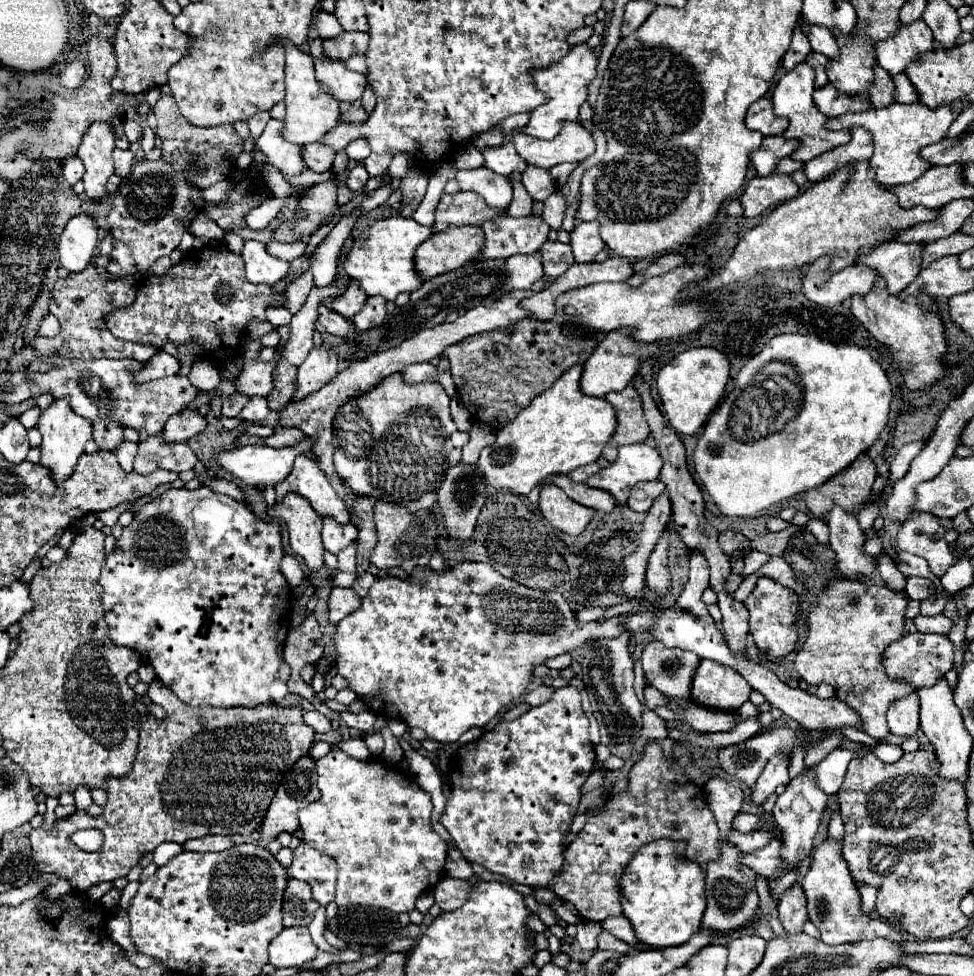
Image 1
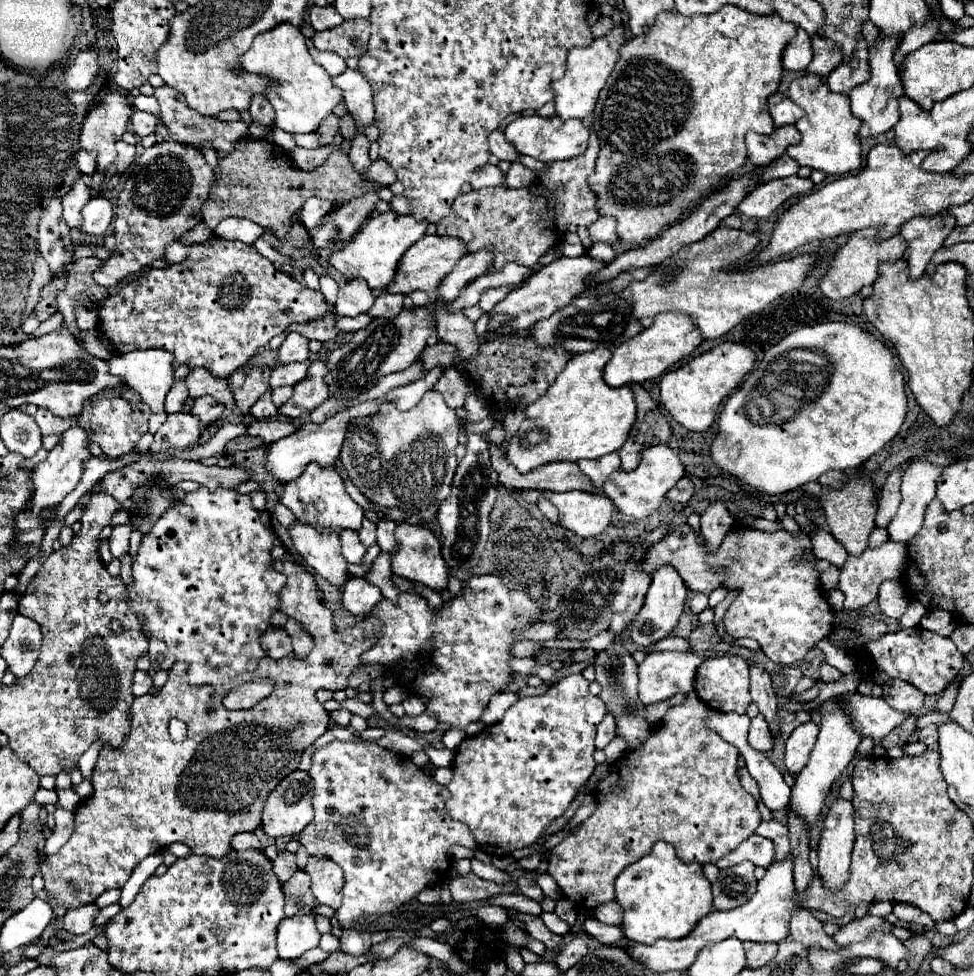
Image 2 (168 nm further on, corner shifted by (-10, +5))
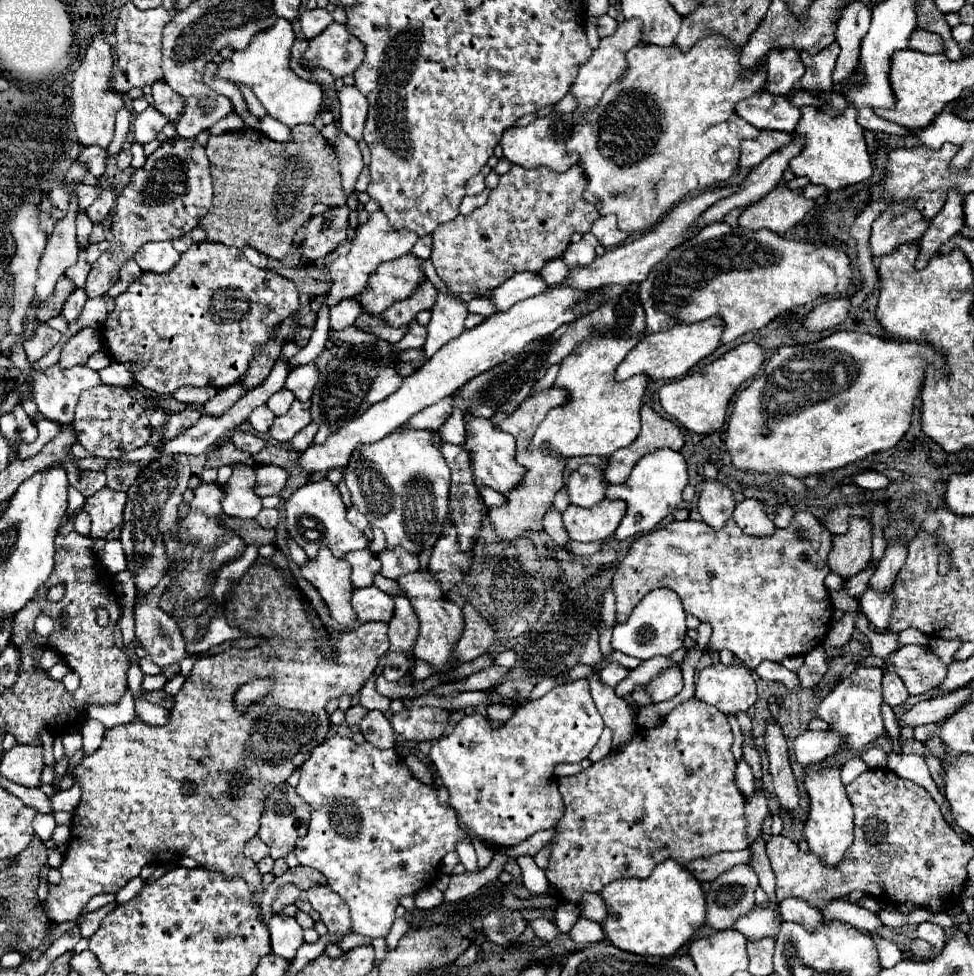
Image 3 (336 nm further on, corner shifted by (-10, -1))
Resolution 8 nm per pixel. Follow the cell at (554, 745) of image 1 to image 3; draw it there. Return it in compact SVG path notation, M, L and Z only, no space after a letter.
M577 679L573 683L557 685L553 691L535 701L521 703L513 717L501 727L491 727L481 715L463 717L449 735L433 741L431 759L443 779L443 785L449 789L449 805L457 811L459 821L489 847L511 847L523 843L537 831L557 825L565 805L555 783L555 767L559 763L583 761L597 745L603 729L603 719L589 693L589 681Z

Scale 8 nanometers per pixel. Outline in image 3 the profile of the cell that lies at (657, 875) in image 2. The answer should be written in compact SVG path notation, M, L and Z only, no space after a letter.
M665 859L659 863L653 873L647 879L619 879L609 883L603 891L601 897L607 905L607 919L601 923L607 939L629 953L635 955L661 955L669 957L675 955L697 931L697 927L705 925L705 895L699 885L699 881L677 861Z

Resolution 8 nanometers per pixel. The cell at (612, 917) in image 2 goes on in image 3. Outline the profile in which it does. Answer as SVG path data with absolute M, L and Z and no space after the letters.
M585 893L583 901L579 903L579 909L581 909L581 915L585 919L591 919L591 921L597 921L597 923L603 923L603 919L607 915L601 895L595 895L595 893Z

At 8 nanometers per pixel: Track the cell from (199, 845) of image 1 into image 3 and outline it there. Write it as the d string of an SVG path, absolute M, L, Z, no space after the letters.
M253 837L251 841L247 841L247 845L245 845L245 857L249 857L255 863L259 863L267 855L269 855L269 849L265 847L265 843L261 843L259 837Z

